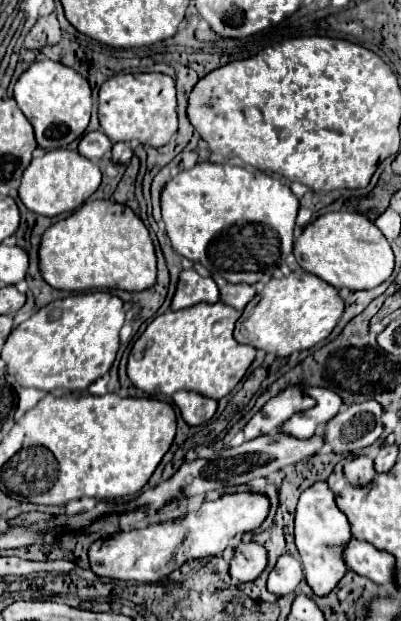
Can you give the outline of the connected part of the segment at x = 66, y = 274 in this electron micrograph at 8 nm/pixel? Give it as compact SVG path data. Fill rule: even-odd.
M108 199L86 201L70 217L46 229L40 241L38 259L44 281L62 291L144 291L156 281L156 255L146 225L128 205Z

